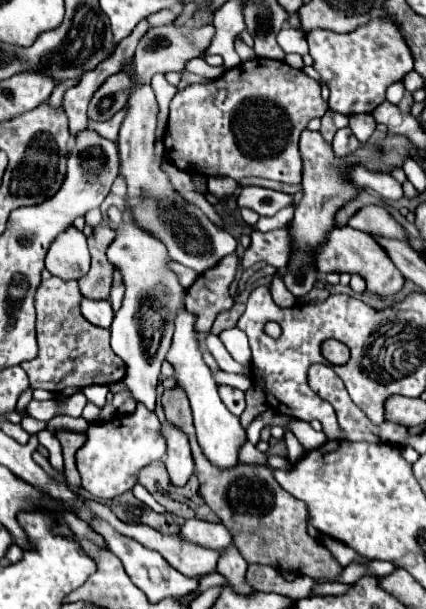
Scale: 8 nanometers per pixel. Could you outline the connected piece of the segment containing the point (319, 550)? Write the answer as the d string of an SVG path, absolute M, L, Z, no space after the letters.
M175 387L173 391L165 391L161 403L167 421L179 427L189 437L197 477L201 483L201 495L205 503L217 513L221 523L233 533L233 545L239 549L239 553L247 563L271 565L277 571L293 571L307 577L327 577L331 581L343 571L343 567L337 565L335 557L321 543L309 537L305 503L295 499L291 493L285 493L285 489L277 485L273 471L269 467L257 463L251 465L239 463L231 469L219 469L209 465L207 457L201 453L201 447L197 445L189 401L185 401L181 389Z

